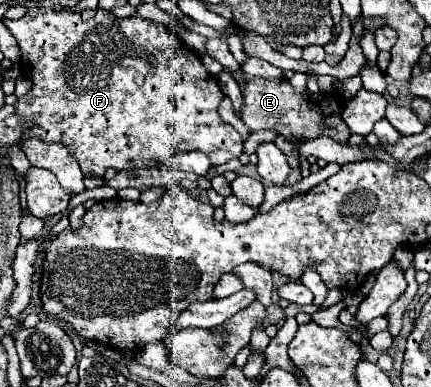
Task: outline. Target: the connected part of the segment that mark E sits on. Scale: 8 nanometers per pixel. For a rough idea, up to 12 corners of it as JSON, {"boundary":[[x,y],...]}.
{"boundary":[[285,77],[233,79],[251,131],[347,145],[337,93],[295,93]]}

